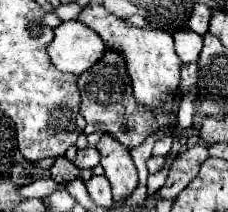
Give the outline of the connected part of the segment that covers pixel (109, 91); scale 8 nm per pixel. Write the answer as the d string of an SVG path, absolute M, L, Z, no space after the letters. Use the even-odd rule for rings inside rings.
M108 50L106 56L96 66L92 66L88 72L84 72L78 78L78 88L82 96L80 114L86 118L84 134L106 132L132 150L140 146L148 136L158 132L158 122L154 114L148 114L148 108L140 108L140 104L136 104L134 100L132 82L128 78L128 72L120 54Z

